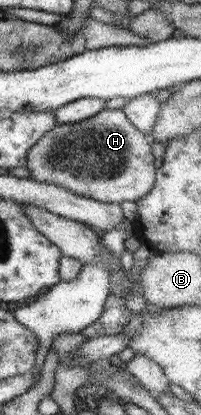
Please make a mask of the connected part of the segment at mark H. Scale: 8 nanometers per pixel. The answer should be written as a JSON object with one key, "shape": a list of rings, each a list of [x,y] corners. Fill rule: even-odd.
{"shape":[[[121,107],[102,110],[93,118],[83,119],[83,122],[57,123],[53,130],[43,134],[39,142],[35,142],[35,146],[27,152],[26,167],[29,178],[39,183],[63,187],[79,197],[87,197],[103,203],[121,204],[125,201],[136,203],[152,190],[157,178],[155,160],[150,139],[129,122],[124,107]]]}

